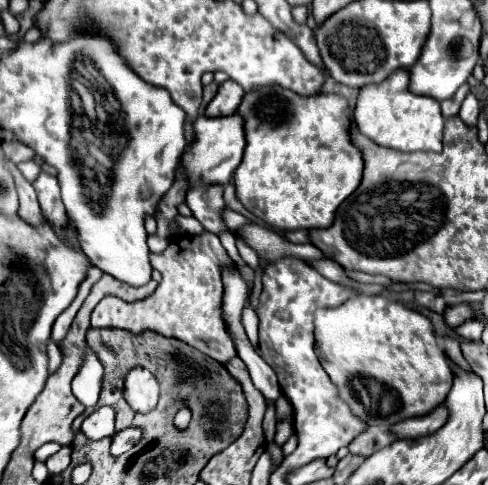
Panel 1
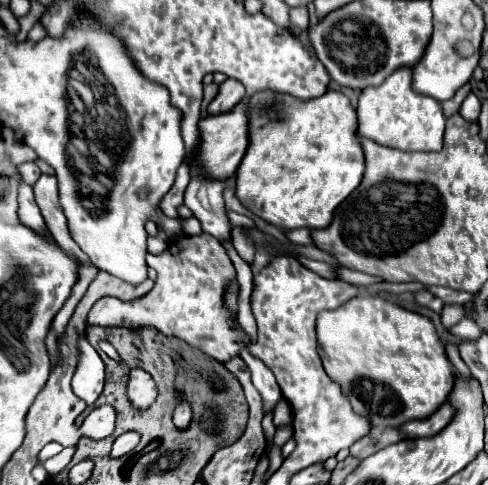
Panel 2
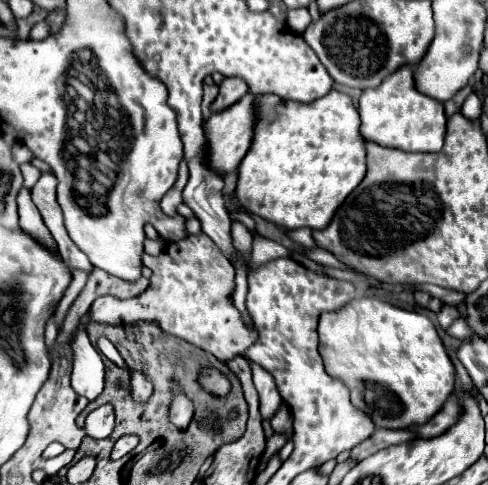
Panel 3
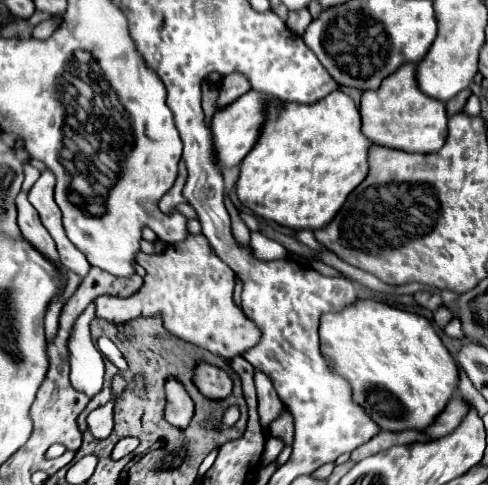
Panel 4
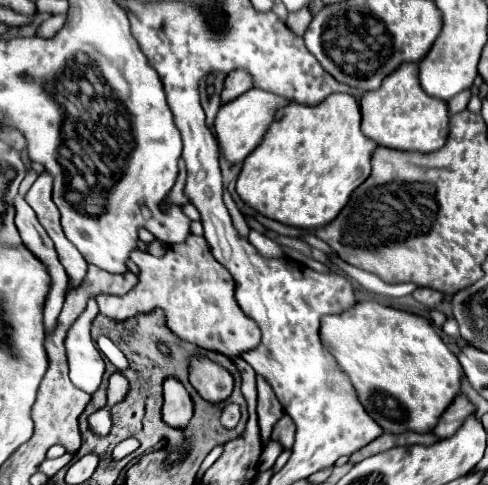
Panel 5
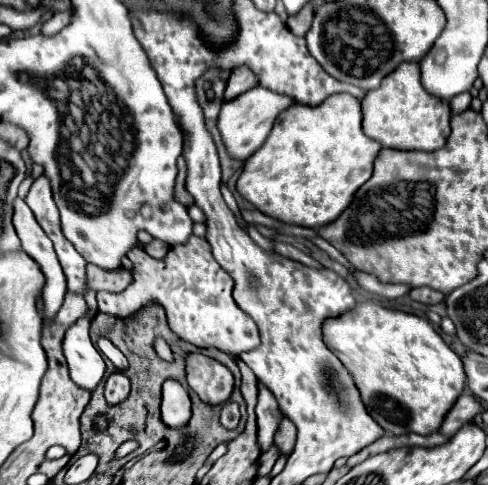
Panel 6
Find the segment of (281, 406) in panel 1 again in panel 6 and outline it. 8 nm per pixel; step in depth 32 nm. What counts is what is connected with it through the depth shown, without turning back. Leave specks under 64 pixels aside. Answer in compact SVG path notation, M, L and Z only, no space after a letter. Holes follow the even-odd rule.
M282 418L276 438L274 438L274 444L280 450L280 454L286 454L286 456L292 454L294 444L296 444L296 426L288 418Z

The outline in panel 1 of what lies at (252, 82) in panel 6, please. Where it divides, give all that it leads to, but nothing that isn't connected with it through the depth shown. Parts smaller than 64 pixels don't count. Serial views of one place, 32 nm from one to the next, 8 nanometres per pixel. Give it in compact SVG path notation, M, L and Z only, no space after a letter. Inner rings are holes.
M226 80L224 84L220 84L218 94L216 94L214 100L208 104L206 116L214 118L214 116L234 114L236 108L240 106L240 100L242 100L242 98L244 98L244 90L240 88L240 84L236 84L234 80Z

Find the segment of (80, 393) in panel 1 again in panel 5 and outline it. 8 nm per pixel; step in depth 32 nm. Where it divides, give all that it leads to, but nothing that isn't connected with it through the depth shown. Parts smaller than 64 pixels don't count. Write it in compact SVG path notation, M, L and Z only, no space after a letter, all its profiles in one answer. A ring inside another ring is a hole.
M90 298L86 312L72 324L64 342L70 366L70 380L88 394L100 388L104 376L102 354L90 338L90 324L96 318L96 314L98 314L96 298Z

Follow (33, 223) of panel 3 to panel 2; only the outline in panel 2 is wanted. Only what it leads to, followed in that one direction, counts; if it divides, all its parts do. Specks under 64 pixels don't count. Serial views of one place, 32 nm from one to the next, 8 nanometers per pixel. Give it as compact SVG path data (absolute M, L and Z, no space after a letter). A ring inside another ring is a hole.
M20 184L18 188L18 216L20 216L20 222L30 228L32 232L40 232L40 234L48 234L46 232L46 224L40 216L40 210L36 208L36 202L34 202L34 194L32 194L32 186L28 184Z

